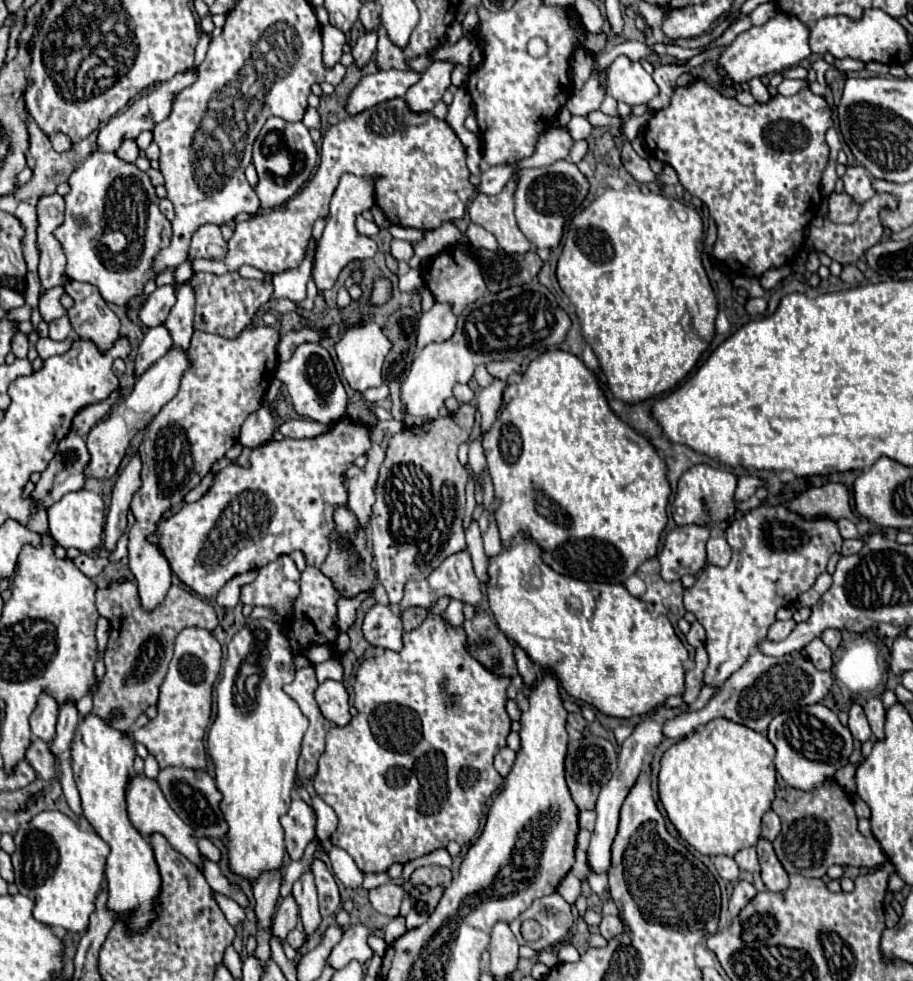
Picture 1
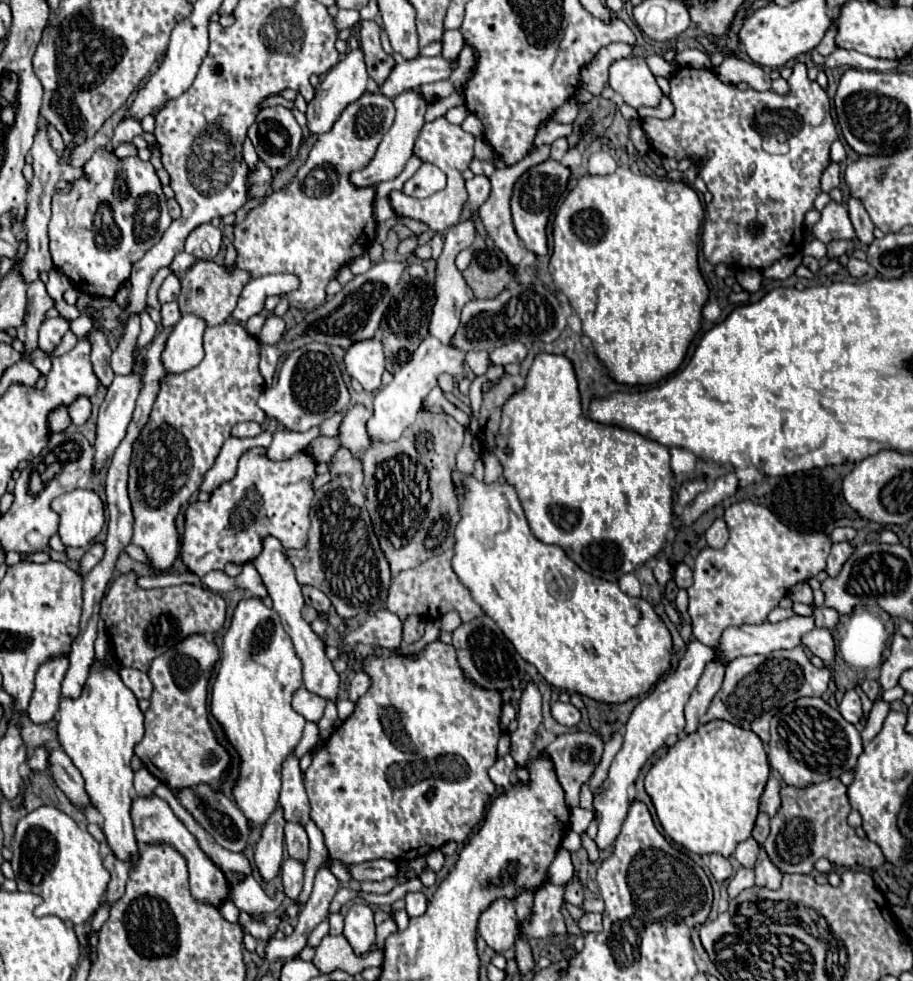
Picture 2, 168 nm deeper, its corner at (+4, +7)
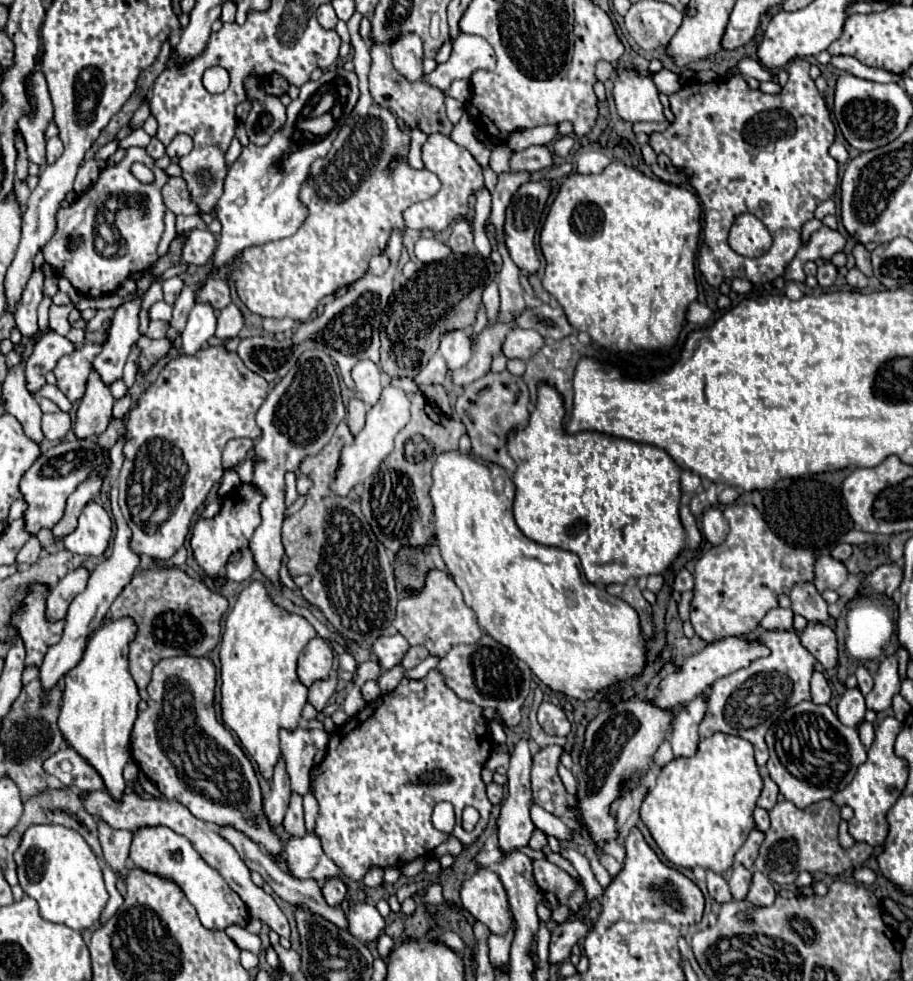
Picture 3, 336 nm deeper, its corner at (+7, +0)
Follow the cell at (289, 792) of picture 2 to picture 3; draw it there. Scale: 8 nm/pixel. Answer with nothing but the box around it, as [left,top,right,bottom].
[279,724,329,794]

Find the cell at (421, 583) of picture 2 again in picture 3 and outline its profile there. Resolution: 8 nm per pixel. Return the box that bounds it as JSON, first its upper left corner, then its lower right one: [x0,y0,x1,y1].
[393,570,483,658]

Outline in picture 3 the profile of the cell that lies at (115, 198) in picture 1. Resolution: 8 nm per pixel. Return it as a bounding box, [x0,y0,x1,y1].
[43,148,169,298]

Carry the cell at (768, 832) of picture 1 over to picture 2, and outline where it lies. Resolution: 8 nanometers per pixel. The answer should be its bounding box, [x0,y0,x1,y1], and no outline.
[760,777,780,817]

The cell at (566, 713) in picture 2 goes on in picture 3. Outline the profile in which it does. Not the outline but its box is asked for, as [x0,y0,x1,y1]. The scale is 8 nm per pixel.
[537,702,571,736]

